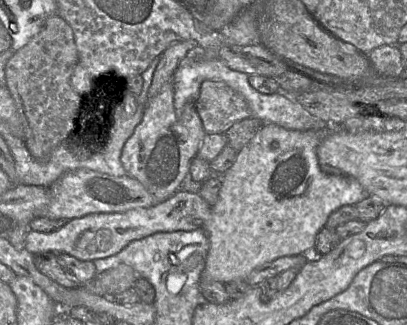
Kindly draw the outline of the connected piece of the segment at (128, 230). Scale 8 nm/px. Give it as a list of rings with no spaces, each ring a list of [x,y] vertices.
[[[179,189],[169,198],[148,208],[125,212],[92,213],[69,220],[65,226],[50,233],[29,230],[25,249],[32,254],[66,253],[82,261],[110,257],[135,240],[157,232],[192,231],[203,229],[211,214],[211,206],[198,194]]]

